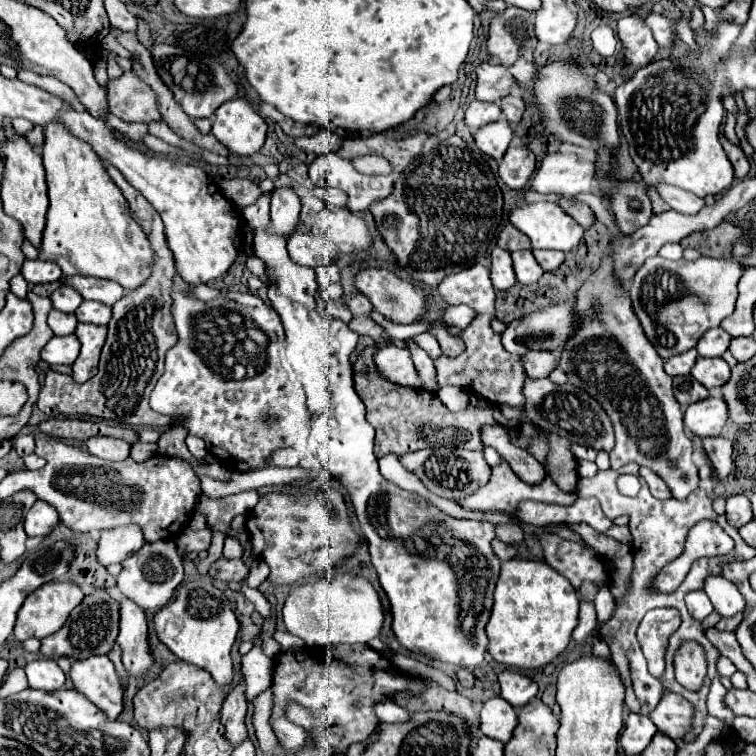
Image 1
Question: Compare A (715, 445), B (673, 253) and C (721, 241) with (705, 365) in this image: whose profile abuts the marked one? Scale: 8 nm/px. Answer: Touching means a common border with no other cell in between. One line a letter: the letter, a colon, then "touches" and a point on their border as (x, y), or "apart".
A: apart
B: apart
C: apart

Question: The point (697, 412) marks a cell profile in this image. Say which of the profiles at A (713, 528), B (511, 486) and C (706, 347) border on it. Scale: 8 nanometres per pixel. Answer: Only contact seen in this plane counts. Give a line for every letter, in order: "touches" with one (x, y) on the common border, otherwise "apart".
A: apart
B: apart
C: apart

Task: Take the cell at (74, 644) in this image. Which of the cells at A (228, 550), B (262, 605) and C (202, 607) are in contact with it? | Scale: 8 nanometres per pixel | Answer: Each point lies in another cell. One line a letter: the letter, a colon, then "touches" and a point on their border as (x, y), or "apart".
A: apart
B: apart
C: apart

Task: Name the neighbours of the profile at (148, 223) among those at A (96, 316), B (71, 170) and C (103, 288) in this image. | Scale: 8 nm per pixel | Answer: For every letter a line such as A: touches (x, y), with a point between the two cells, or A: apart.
A: touches (111, 315)
B: touches (136, 223)
C: touches (120, 298)

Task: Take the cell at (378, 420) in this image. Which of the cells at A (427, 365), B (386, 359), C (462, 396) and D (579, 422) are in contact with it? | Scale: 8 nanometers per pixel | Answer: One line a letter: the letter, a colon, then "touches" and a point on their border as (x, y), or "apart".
A: touches (428, 390)
B: touches (386, 378)
C: touches (447, 407)
D: touches (492, 415)

